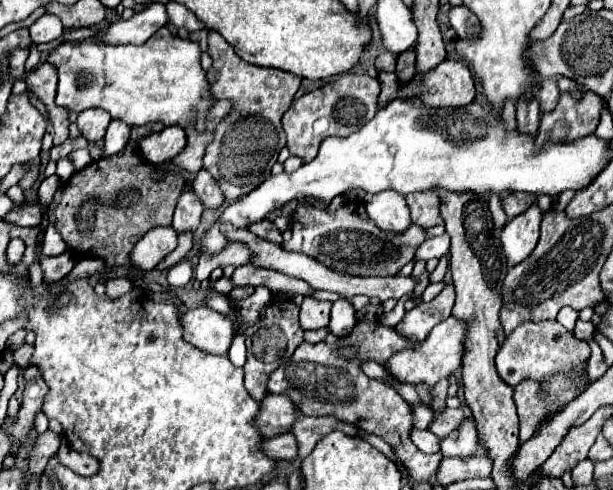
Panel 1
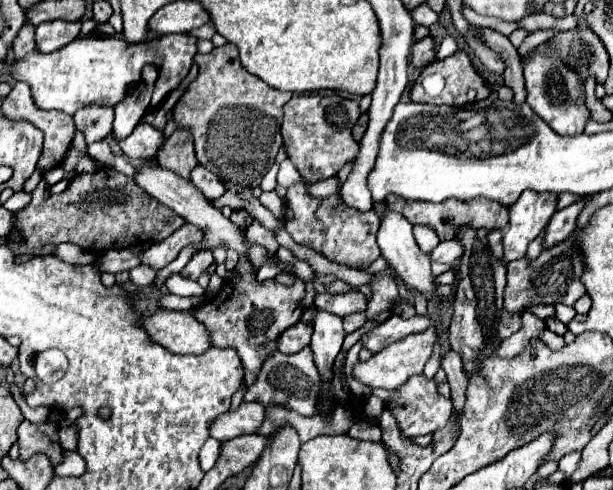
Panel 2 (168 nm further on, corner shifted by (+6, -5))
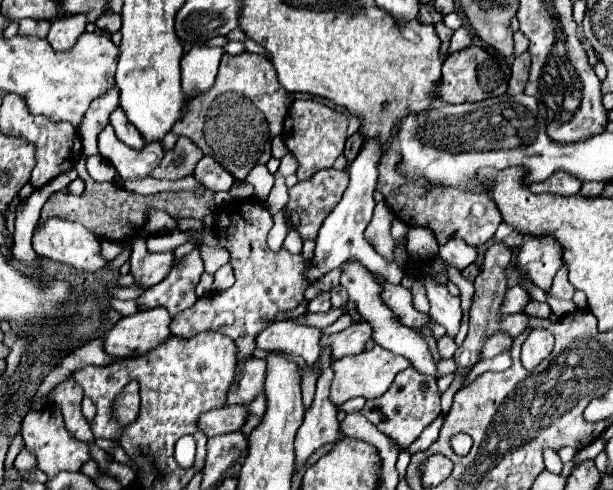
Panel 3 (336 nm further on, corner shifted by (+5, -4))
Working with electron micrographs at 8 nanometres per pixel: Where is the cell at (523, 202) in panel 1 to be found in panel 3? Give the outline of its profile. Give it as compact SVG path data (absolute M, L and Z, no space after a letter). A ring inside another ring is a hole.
M389 150L379 160L379 182L377 188L383 194L389 208L395 212L399 220L405 220L409 226L427 226L433 230L439 244L449 242L451 238L461 238L471 246L481 246L493 238L501 220L499 208L485 192L469 192L457 188L433 188L429 190L423 182L411 182L397 172L399 152Z

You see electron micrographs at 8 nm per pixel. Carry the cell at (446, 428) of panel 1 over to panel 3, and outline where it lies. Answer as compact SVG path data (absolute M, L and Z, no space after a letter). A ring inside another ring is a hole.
M411 366L399 372L391 388L383 396L369 400L361 412L383 434L391 436L401 446L409 446L423 432L423 428L429 426L441 414L441 394L433 376L425 376Z

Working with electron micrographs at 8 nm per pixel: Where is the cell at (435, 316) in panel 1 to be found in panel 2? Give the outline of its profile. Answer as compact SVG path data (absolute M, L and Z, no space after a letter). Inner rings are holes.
M392 315L388 321L372 327L370 331L366 331L362 335L362 343L366 349L370 349L372 353L378 353L380 349L384 349L384 345L398 341L400 337L408 335L408 333L418 333L428 329L432 323L436 321L436 315L414 315L410 319L402 319L398 315Z

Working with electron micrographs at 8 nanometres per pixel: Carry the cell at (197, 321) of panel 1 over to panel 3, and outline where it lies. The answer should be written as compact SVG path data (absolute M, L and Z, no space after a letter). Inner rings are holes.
M165 308L123 316L103 338L103 350L115 358L143 356L171 336L171 316Z

